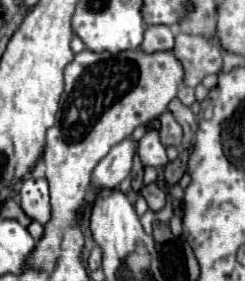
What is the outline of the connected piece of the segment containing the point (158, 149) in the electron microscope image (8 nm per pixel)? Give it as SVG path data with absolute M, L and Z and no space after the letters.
M148 127L148 131L144 133L144 137L138 143L138 155L142 159L144 165L152 165L152 167L164 167L168 163L168 155L166 155L166 147L160 143L158 139L158 129L156 127Z

